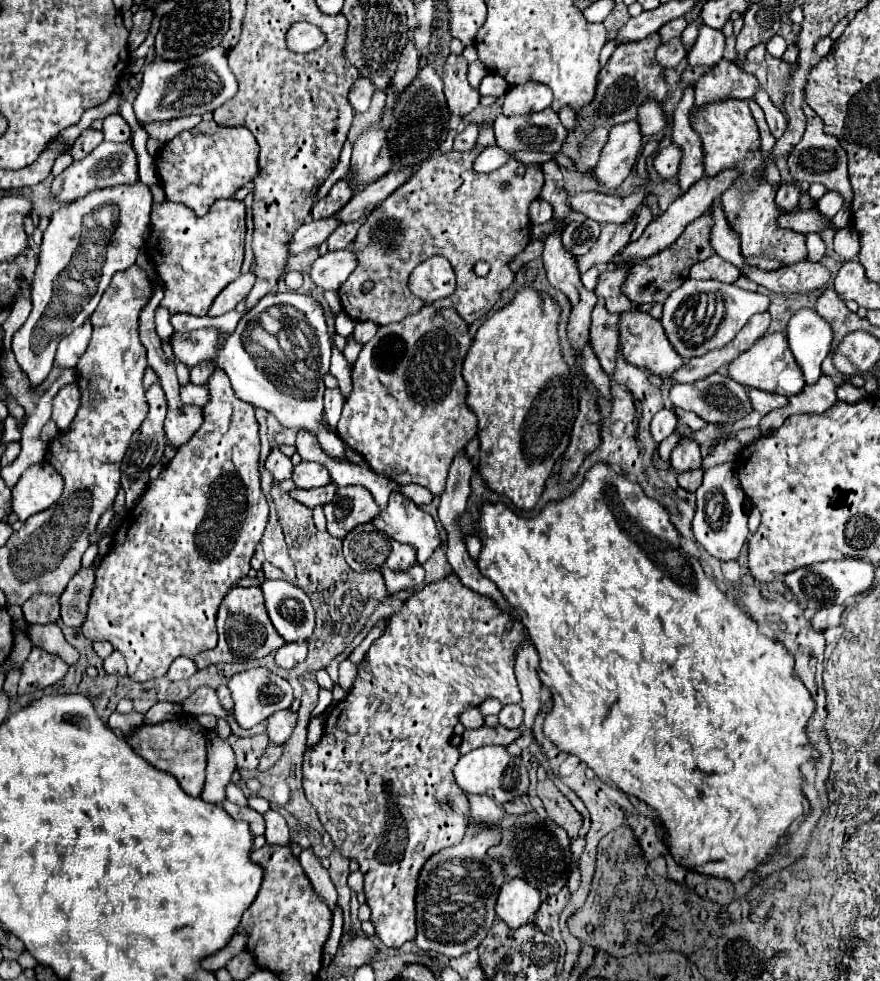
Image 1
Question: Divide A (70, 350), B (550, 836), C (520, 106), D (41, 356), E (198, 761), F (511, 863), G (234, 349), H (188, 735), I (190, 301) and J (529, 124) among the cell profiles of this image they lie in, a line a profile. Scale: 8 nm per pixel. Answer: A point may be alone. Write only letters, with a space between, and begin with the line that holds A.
A
B F
C
D
E H
G
I
J

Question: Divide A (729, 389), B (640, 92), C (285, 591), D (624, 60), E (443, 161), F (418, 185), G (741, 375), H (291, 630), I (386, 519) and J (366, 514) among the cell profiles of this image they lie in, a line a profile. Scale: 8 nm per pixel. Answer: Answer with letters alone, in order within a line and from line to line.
A
B D
C H
E F
G
I
J

